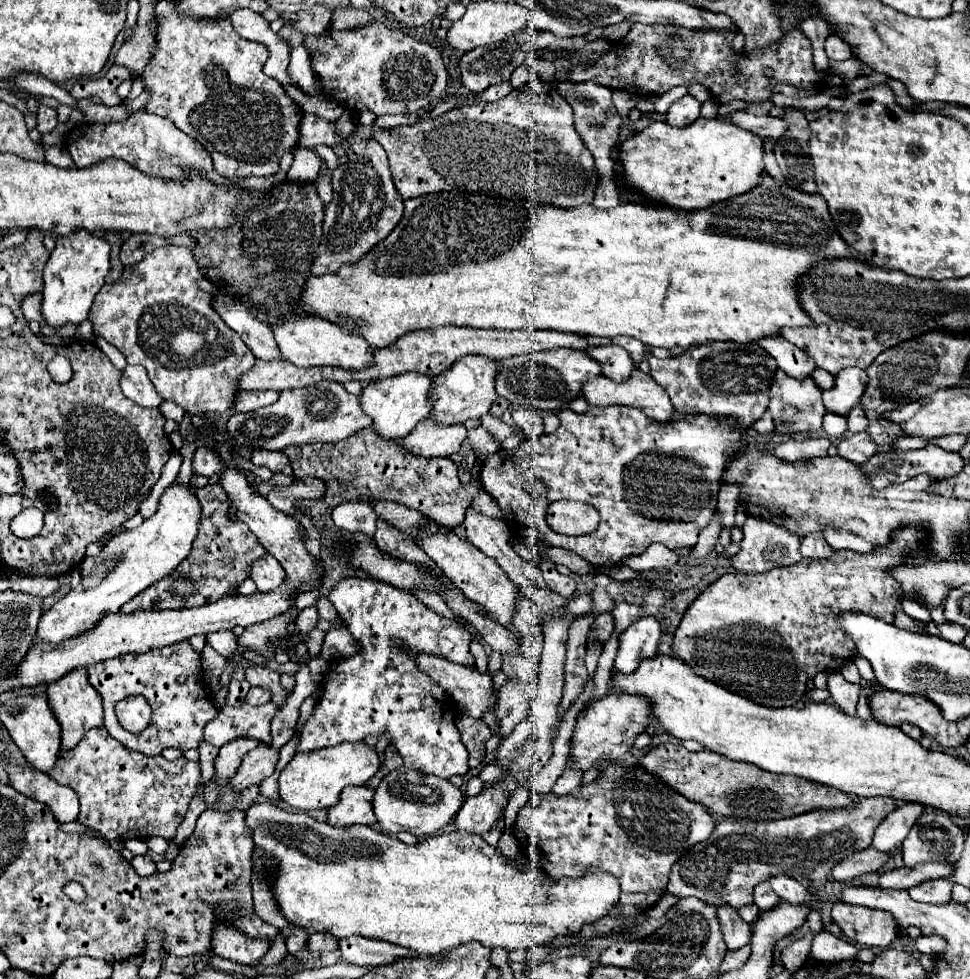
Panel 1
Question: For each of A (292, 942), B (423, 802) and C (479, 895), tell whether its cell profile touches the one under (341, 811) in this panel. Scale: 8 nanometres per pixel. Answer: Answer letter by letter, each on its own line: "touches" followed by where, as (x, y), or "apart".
A: apart
B: touches (372, 806)
C: touches (349, 825)

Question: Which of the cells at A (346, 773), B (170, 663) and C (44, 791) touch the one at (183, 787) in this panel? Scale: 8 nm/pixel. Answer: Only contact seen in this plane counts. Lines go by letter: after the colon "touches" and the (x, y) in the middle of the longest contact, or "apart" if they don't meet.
A: apart
B: touches (125, 746)
C: touches (71, 788)

